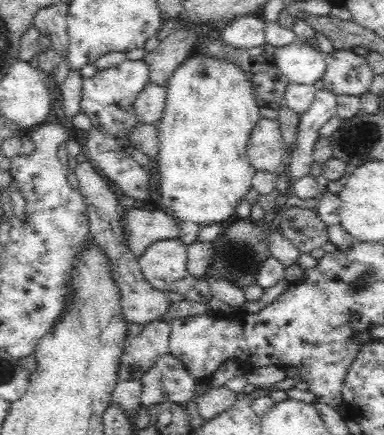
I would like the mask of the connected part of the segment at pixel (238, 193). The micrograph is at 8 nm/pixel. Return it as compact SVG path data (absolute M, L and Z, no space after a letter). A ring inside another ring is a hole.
M196 54L189 56L179 67L175 68L172 78L167 82L167 98L165 101L165 108L162 117L157 123L154 124L136 124L132 126L128 132L126 132L126 141L137 149L142 150L144 154L147 154L148 158L152 160L155 166L155 172L160 174L160 189L161 202L164 204L164 211L168 216L176 217L181 222L192 222L198 226L200 225L216 225L223 228L225 224L228 224L235 217L235 210L238 203L244 199L246 193L251 188L251 180L253 179L255 168L251 165L249 156L247 155L247 144L252 129L256 126L256 123L262 118L259 114L258 106L255 99L250 92L250 83L246 79L246 72L234 63L230 61L220 61L220 59L214 59L202 54Z

